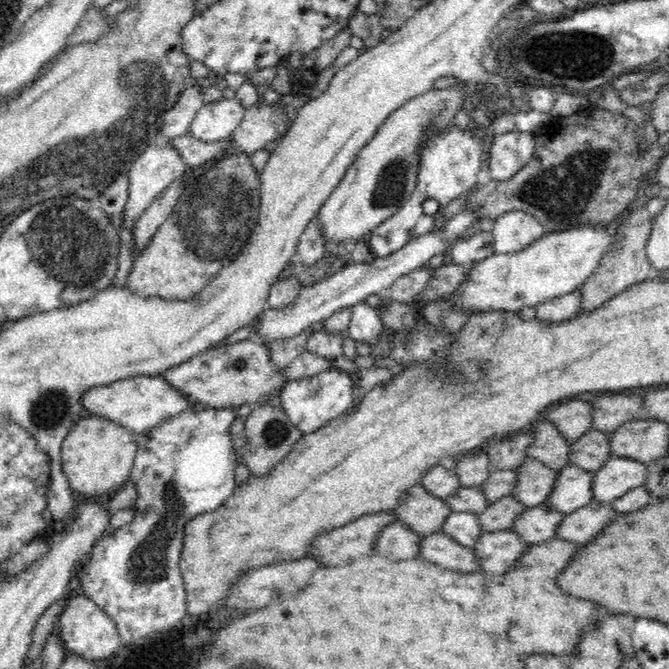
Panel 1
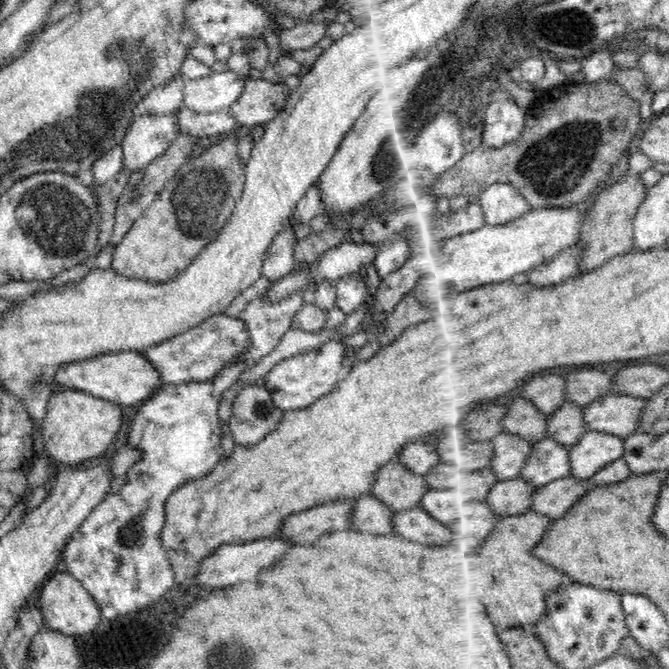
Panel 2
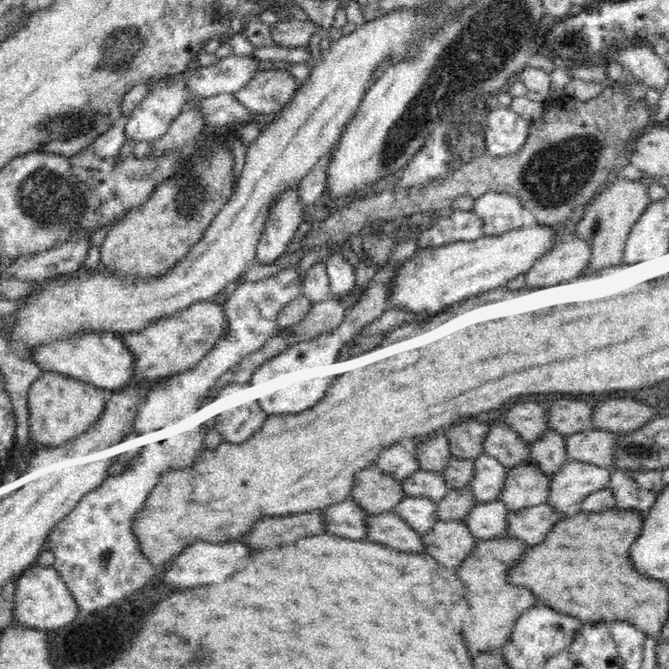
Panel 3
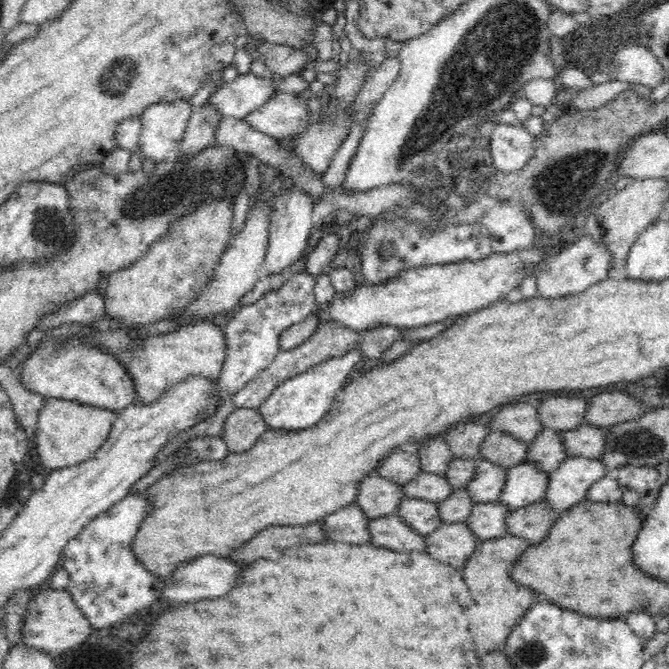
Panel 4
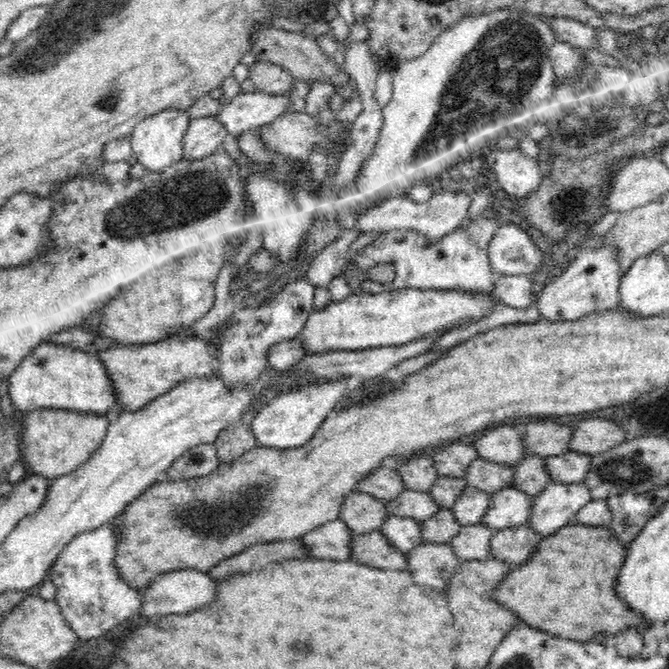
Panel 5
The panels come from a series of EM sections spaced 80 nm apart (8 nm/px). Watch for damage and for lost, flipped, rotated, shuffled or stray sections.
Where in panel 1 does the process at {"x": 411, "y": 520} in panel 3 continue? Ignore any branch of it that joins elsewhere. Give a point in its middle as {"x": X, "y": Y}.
{"x": 464, "y": 527}

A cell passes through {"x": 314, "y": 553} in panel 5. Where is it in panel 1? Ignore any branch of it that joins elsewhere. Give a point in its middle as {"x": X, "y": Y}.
{"x": 397, "y": 542}

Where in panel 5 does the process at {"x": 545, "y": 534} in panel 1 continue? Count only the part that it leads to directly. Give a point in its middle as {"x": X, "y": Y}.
{"x": 472, "y": 543}

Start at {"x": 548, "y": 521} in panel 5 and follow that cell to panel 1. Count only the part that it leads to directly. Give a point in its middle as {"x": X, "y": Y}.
{"x": 619, "y": 475}

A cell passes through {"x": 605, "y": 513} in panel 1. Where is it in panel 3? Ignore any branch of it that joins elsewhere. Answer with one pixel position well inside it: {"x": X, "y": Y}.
{"x": 531, "y": 524}

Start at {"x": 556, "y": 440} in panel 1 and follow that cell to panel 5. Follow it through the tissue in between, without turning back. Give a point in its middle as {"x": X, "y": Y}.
{"x": 490, "y": 476}

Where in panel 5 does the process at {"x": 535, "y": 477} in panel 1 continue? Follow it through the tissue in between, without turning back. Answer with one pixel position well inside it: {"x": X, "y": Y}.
{"x": 473, "y": 505}

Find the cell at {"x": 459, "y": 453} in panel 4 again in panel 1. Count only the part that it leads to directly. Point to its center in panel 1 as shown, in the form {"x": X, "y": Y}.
{"x": 511, "y": 452}

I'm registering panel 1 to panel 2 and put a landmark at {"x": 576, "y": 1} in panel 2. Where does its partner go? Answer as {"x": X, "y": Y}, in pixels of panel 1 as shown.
{"x": 588, "y": 30}

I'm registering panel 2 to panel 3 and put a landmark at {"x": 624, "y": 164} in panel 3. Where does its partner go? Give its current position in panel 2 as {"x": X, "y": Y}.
{"x": 628, "y": 151}

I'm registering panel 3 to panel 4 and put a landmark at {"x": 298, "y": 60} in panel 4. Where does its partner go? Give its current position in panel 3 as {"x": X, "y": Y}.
{"x": 300, "y": 39}

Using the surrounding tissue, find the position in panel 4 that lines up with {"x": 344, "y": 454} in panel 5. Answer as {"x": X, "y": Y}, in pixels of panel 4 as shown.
{"x": 351, "y": 436}

